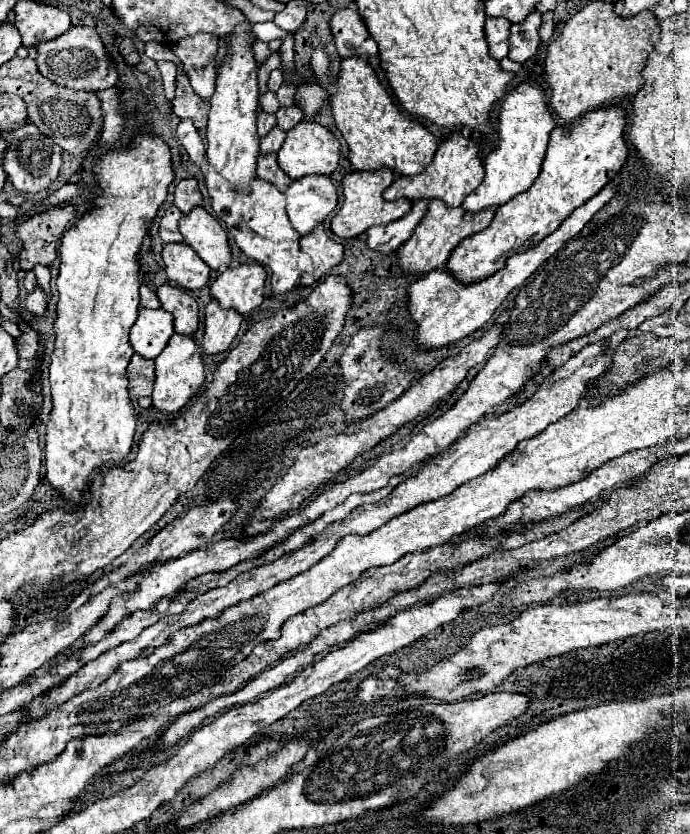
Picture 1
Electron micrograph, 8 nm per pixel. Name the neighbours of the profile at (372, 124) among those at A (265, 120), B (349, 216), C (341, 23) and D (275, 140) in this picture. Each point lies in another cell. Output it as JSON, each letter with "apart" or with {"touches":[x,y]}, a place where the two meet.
{"A":"apart","B":{"touches":[376,170]},"C":{"touches":[355,57]},"D":"apart"}

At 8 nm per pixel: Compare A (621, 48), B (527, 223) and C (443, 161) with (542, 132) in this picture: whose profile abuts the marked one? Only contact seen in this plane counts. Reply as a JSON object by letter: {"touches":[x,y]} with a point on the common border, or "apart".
{"A":{"touches":[547,101]},"B":{"touches":[536,177]},"C":{"touches":[478,185]}}

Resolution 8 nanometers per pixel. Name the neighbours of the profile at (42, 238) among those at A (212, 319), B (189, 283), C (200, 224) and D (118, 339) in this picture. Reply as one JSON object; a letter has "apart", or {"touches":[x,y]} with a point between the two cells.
{"A":"apart","B":"apart","C":"apart","D":{"touches":[62,235]}}

